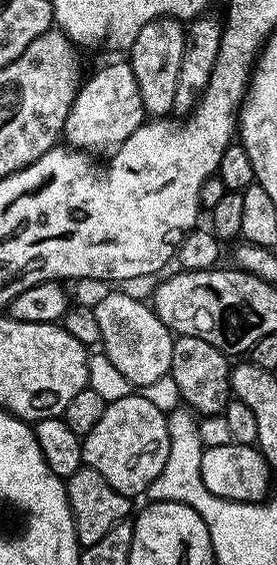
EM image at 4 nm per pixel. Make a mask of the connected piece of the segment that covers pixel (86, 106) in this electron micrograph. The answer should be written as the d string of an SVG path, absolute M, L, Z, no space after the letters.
M131 62L108 63L81 82L76 99L64 122L63 138L67 146L85 153L107 152L115 149L130 137L146 121L142 93L138 93L138 81L134 81Z

